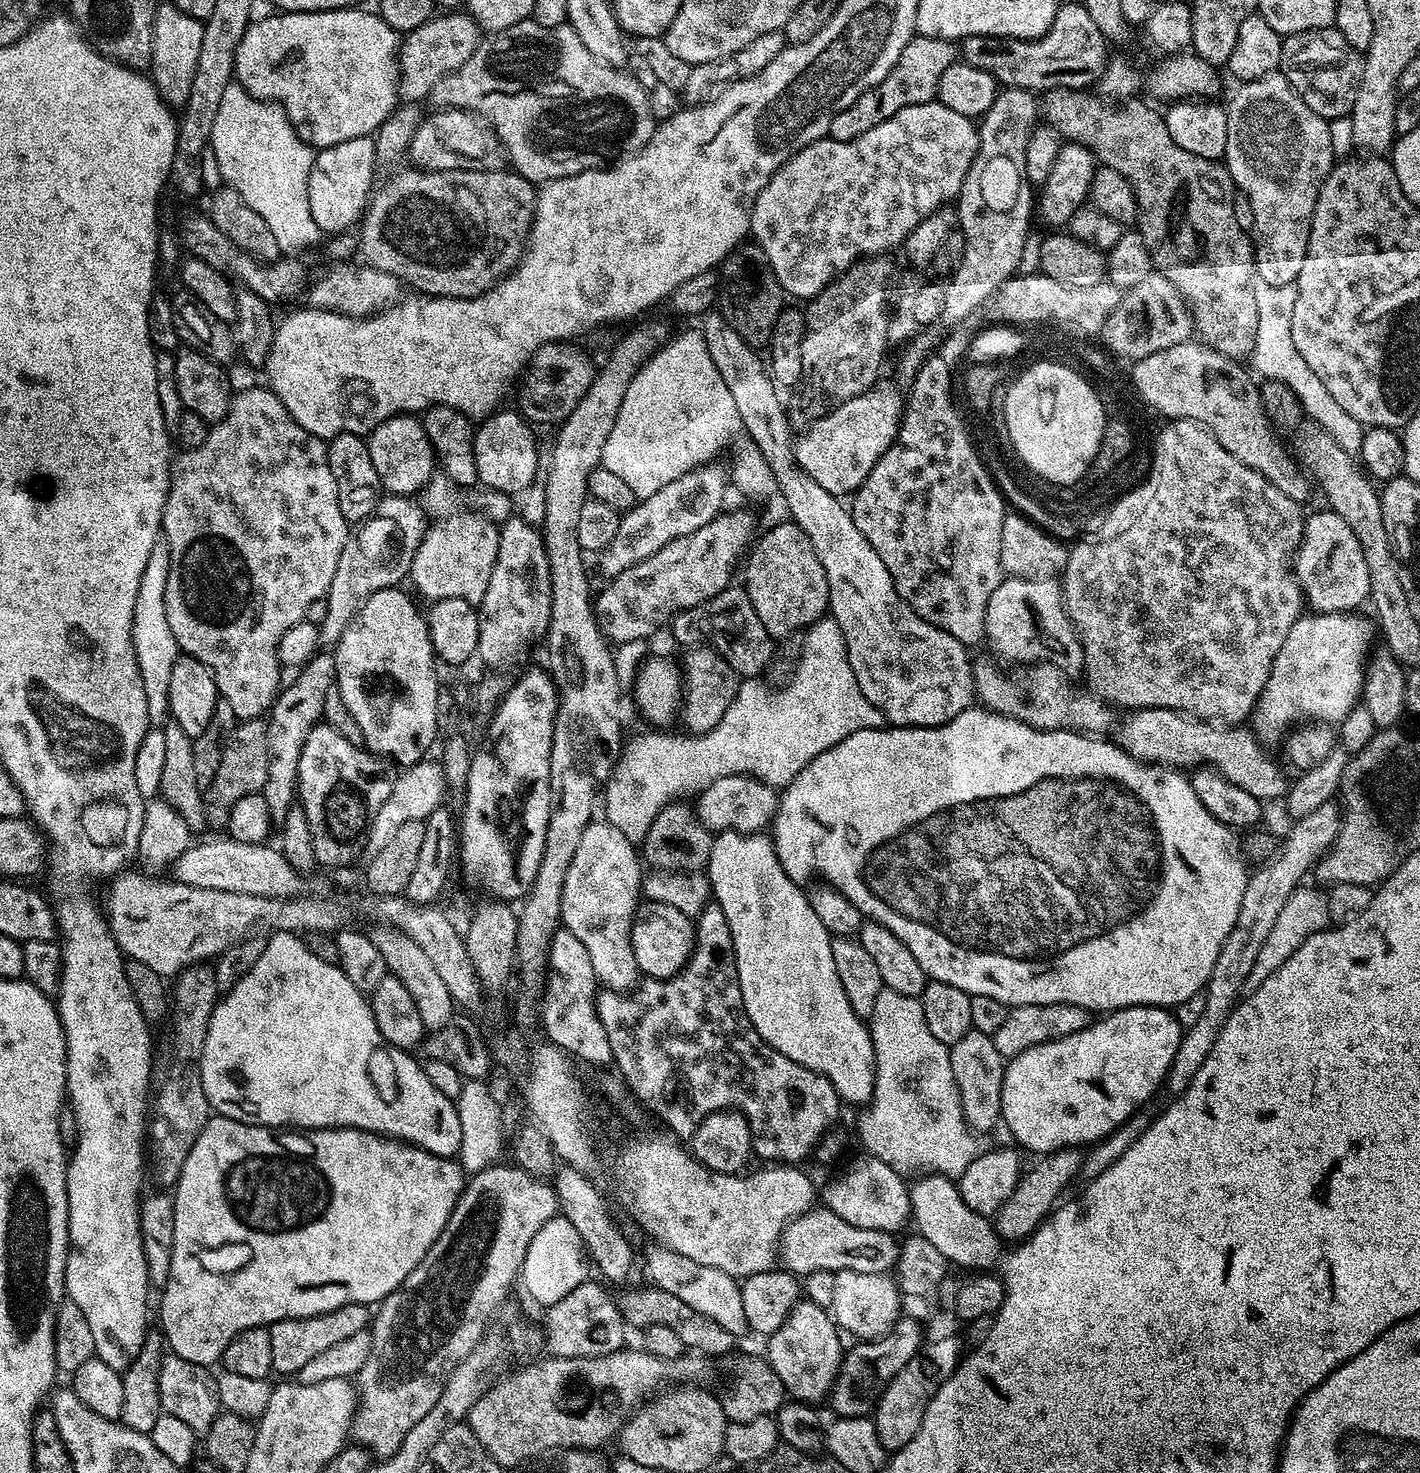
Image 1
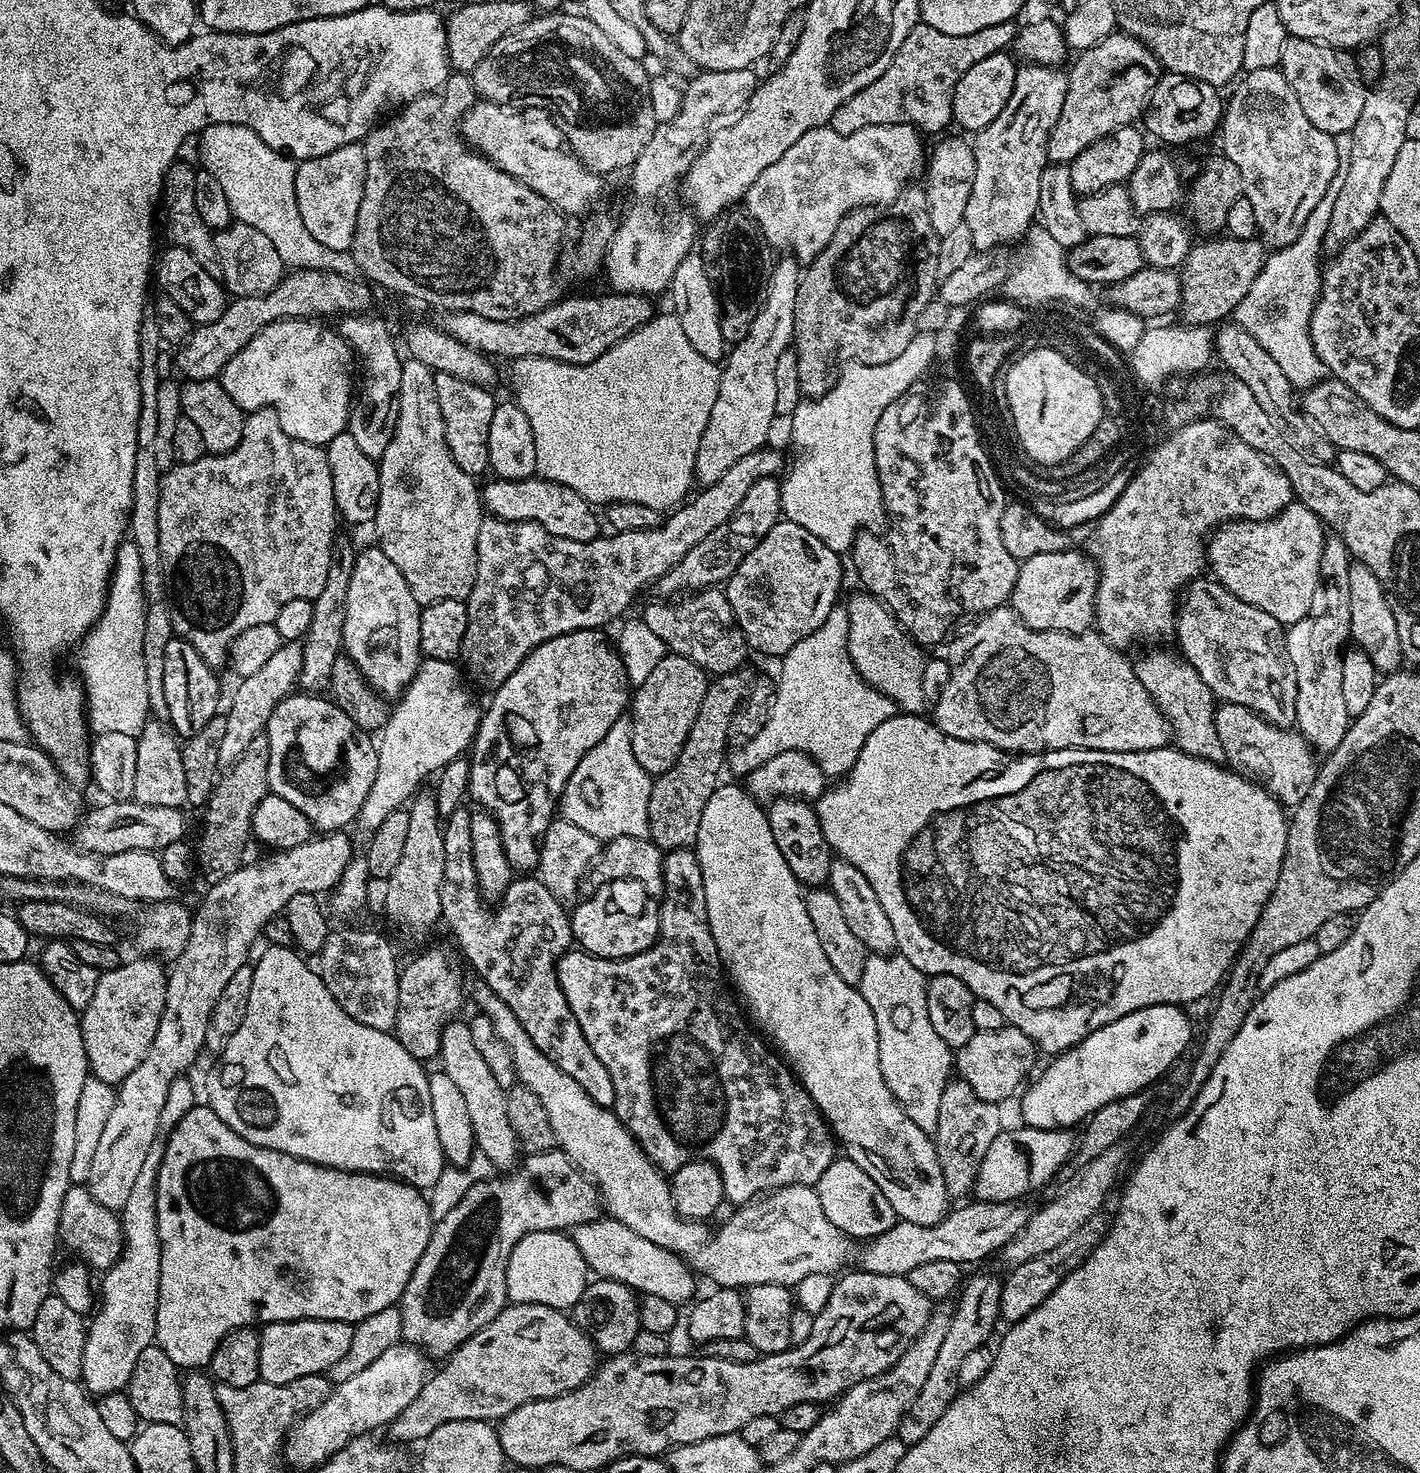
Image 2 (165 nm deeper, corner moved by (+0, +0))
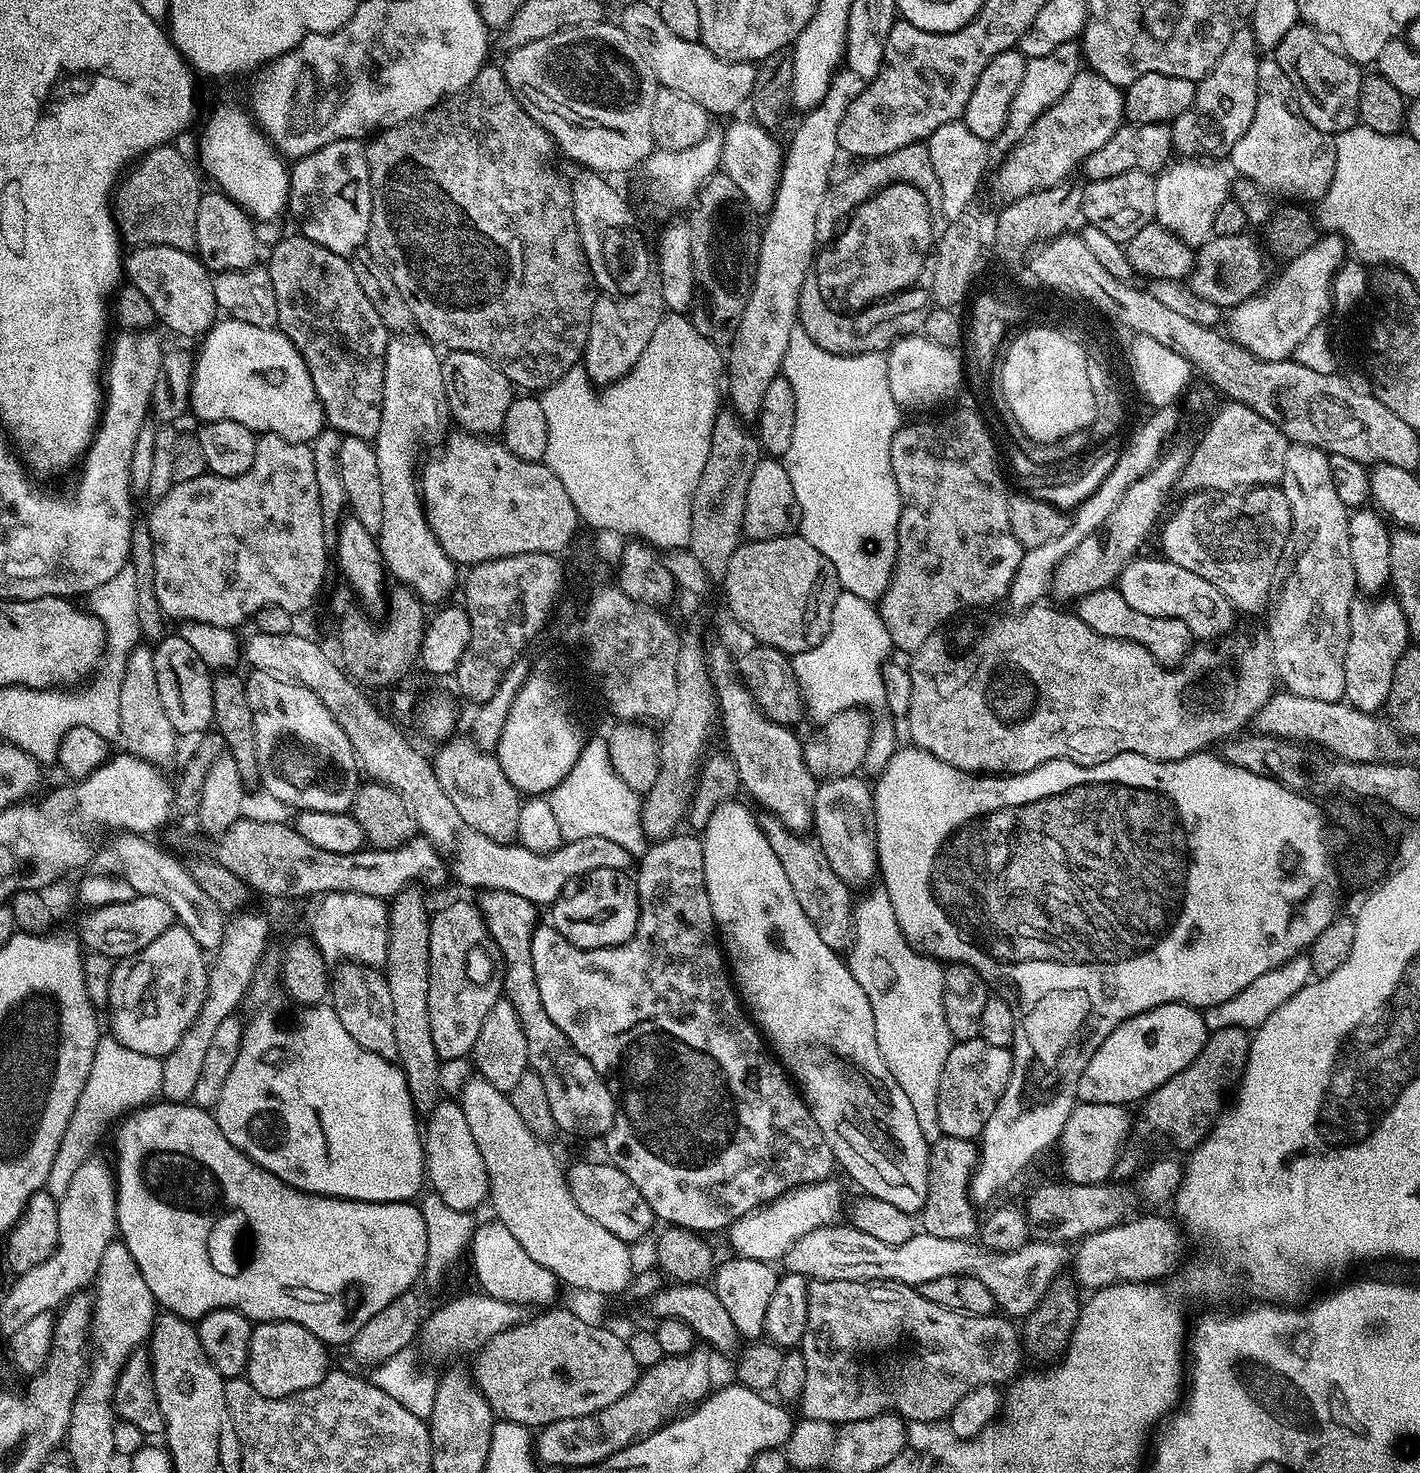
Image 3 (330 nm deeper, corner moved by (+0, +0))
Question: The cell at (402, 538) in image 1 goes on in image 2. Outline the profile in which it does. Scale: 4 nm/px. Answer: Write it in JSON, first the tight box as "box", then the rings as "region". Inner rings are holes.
{"box":[218,643,304,770],"region":[[[285,643],[274,650],[273,656],[258,669],[258,674],[250,674],[239,681],[240,685],[232,696],[232,705],[223,713],[226,718],[226,735],[222,738],[222,746],[218,748],[218,769],[227,770],[235,766],[238,758],[246,754],[248,747],[255,740],[261,739],[270,722],[270,714],[274,714],[274,706],[293,695],[300,683],[303,654],[304,649],[299,643]]]}

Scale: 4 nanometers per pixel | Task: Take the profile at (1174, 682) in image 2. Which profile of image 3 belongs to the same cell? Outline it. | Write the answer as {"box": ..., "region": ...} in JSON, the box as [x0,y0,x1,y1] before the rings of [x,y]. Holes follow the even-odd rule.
{"box":[1074,586,1194,666],"region":[[[1116,586],[1099,588],[1083,596],[1081,600],[1075,601],[1074,614],[1079,620],[1086,622],[1090,630],[1098,634],[1141,644],[1146,650],[1150,650],[1150,654],[1154,654],[1158,663],[1165,666],[1179,665],[1180,661],[1188,655],[1194,640],[1186,622],[1178,618],[1151,616],[1142,610],[1134,610],[1134,606],[1126,606],[1126,598],[1122,598],[1120,589]]]}

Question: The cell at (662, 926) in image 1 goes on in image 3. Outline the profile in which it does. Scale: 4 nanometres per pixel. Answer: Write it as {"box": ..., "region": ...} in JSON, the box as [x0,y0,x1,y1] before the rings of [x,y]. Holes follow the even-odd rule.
{"box":[550,868,638,948],"region":[[[618,868],[594,870],[575,886],[569,887],[551,905],[550,923],[574,946],[609,948],[626,942],[638,926],[638,894],[633,877]]]}

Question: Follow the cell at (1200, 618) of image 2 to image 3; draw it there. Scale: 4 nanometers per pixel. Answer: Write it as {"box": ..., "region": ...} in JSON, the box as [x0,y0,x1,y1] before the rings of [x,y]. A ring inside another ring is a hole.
{"box":[1118,556,1238,642],"region":[[[1143,556],[1131,560],[1120,572],[1118,587],[1122,598],[1126,598],[1126,606],[1134,606],[1134,610],[1142,610],[1151,616],[1178,618],[1182,622],[1186,622],[1193,637],[1200,642],[1212,642],[1233,631],[1232,623],[1235,622],[1236,616],[1238,617],[1238,612],[1222,594],[1222,590],[1218,590],[1216,586],[1210,586],[1210,582],[1206,582],[1206,578],[1198,578],[1198,574],[1194,574],[1194,570],[1186,570],[1183,566],[1178,566],[1163,558],[1155,560],[1152,556]]]}

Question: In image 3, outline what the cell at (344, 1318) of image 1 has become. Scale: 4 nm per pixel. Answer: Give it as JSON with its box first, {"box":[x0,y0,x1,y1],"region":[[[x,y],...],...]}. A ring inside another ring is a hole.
{"box":[246,1320,330,1398],"region":[[[266,1320],[253,1327],[246,1379],[250,1382],[250,1386],[254,1386],[254,1390],[258,1390],[258,1394],[262,1394],[266,1398],[289,1396],[295,1392],[306,1390],[310,1386],[318,1386],[322,1382],[322,1378],[327,1376],[330,1371],[328,1352],[329,1349],[326,1345],[318,1338],[314,1338],[314,1334],[310,1334],[310,1330],[306,1330],[306,1326],[295,1324],[289,1320]]]}

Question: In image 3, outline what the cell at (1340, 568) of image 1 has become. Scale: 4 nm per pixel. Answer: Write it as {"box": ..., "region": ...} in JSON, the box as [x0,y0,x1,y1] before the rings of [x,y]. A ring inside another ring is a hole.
{"box":[1159,486,1292,613],"region":[[[1265,486],[1220,494],[1209,508],[1207,492],[1194,492],[1183,499],[1172,517],[1163,521],[1164,529],[1163,524],[1159,529],[1163,559],[1206,578],[1241,613],[1261,611],[1267,605],[1272,575],[1292,529],[1283,488]]]}

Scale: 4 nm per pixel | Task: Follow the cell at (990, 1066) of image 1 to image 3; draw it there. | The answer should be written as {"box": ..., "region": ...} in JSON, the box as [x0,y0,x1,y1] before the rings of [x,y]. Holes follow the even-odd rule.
{"box":[918,1135,979,1240],"region":[[[941,1135],[940,1139],[931,1141],[928,1149],[926,1202],[918,1214],[918,1224],[923,1231],[934,1234],[934,1238],[951,1240],[970,1240],[977,1235],[978,1215],[976,1216],[977,1209],[972,1203],[970,1189],[979,1160],[977,1145],[966,1138]]]}

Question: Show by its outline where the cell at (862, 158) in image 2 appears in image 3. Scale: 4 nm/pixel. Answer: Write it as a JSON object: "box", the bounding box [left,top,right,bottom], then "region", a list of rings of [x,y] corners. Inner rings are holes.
{"box":[720,119,782,214],"region":[[[755,119],[736,120],[729,128],[723,129],[724,153],[720,156],[723,175],[729,176],[742,190],[744,199],[757,213],[764,214],[776,200],[776,186],[780,182],[782,167],[782,144],[775,140],[773,133],[757,124]]]}

